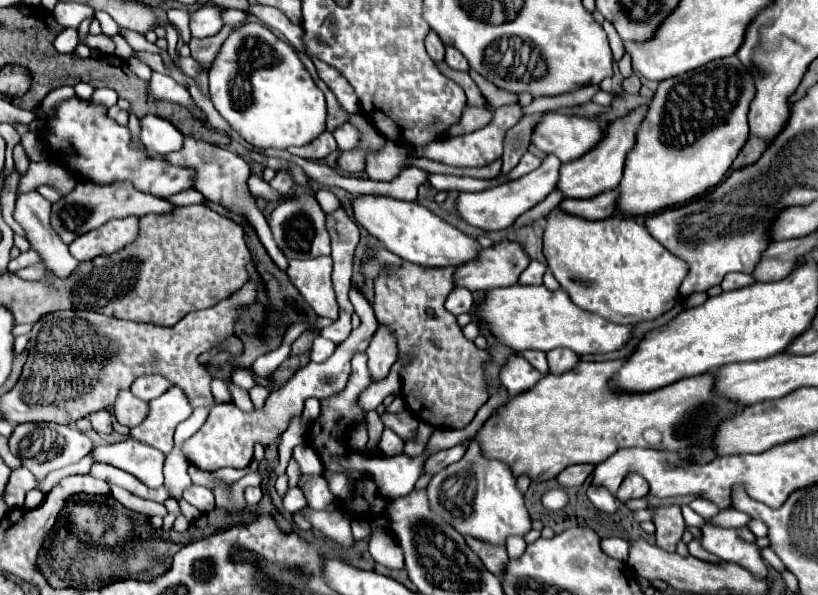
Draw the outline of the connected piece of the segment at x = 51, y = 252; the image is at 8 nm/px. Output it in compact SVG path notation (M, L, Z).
M37 191L23 193L17 199L15 221L23 225L27 241L55 275L67 277L79 265L51 225L51 201L41 197Z

